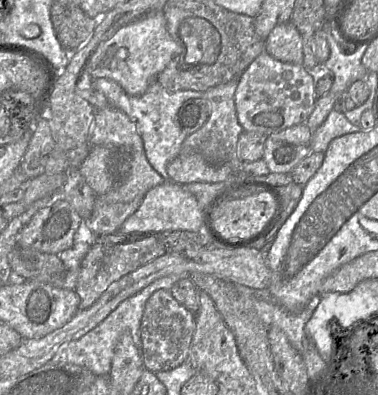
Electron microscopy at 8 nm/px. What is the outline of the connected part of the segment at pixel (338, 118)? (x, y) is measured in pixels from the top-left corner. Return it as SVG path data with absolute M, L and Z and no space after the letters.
M332 110L323 124L311 133L311 150L315 153L324 153L335 138L358 131L361 131L358 125L352 124L344 113Z

